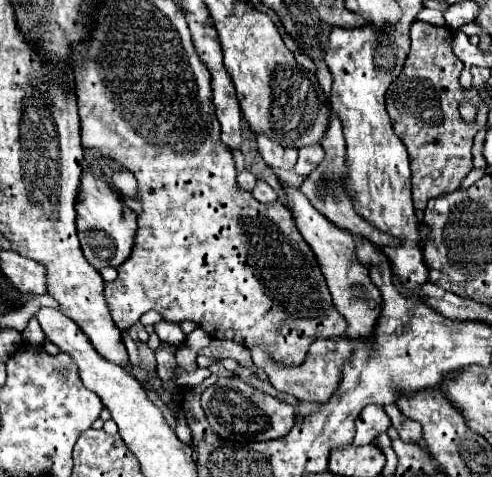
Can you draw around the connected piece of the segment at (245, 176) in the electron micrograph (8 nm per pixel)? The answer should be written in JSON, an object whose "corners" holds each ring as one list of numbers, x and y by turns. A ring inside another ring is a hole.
{"corners":[[240,171,238,177,236,177,236,183,238,183,238,189,252,191,254,185,256,185,256,177,250,171]]}

